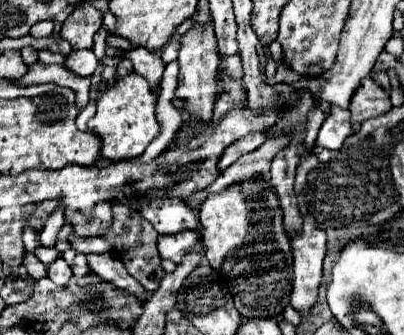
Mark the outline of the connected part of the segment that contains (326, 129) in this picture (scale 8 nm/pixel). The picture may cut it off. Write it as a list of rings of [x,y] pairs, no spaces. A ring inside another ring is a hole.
[[[329,106],[329,114],[319,130],[317,146],[339,150],[343,146],[343,140],[351,136],[351,122],[349,122],[349,110],[343,110],[339,106]]]

